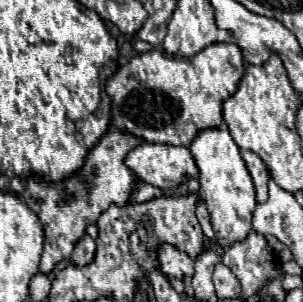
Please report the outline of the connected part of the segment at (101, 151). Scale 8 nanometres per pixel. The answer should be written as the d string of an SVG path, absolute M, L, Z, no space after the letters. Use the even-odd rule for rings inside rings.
M110 128L108 134L94 146L82 166L74 176L50 184L32 176L26 182L24 188L24 204L40 218L42 228L44 228L44 252L40 260L40 272L50 274L52 268L64 260L70 258L76 242L84 236L86 226L96 222L98 216L108 210L110 204L126 206L130 202L132 192L136 190L136 174L124 164L124 158L130 150L142 144L142 138L136 138L134 134L128 134L120 128Z

